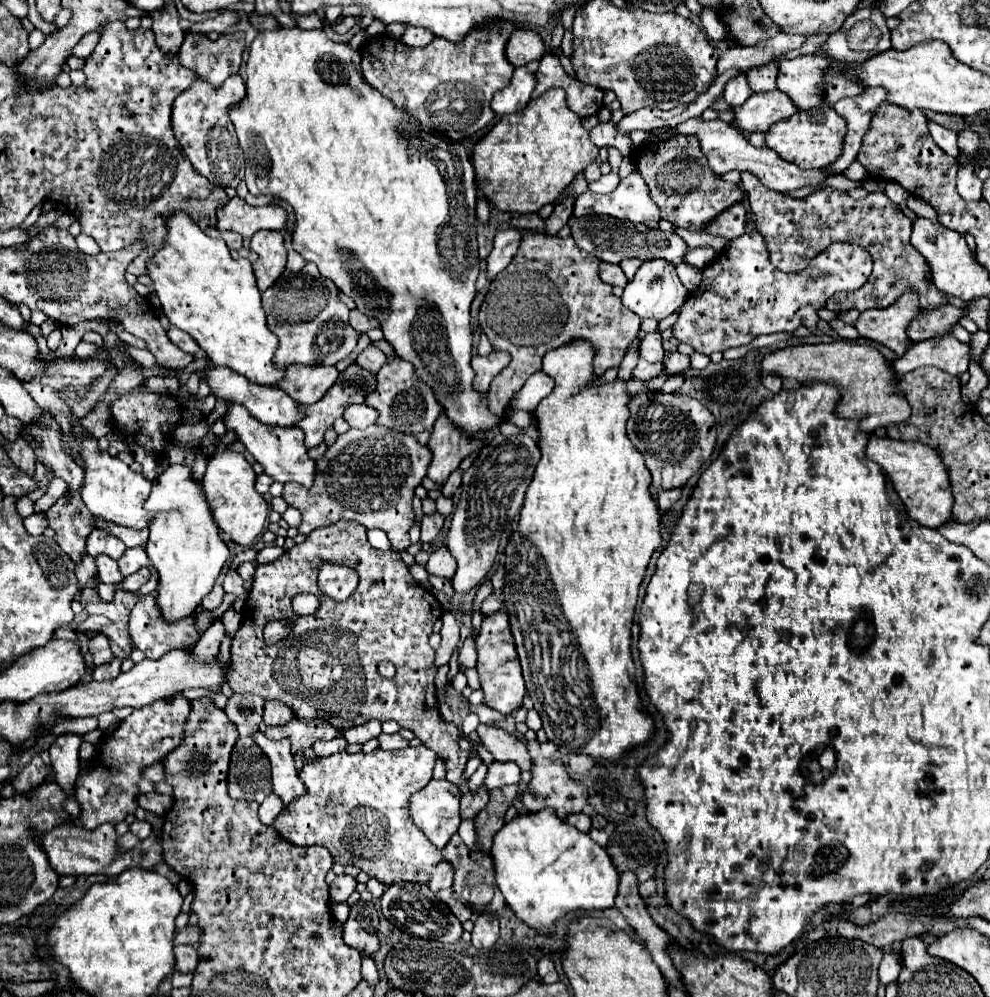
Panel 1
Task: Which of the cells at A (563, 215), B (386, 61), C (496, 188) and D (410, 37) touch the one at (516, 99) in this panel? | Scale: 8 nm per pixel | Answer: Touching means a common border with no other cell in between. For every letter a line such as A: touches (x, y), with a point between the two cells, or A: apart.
A: apart
B: touches (497, 91)
C: touches (515, 112)
D: apart

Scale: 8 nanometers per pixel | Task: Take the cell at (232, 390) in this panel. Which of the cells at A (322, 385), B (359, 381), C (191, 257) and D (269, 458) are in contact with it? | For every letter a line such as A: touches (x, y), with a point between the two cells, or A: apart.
A: touches (288, 395)
B: touches (301, 412)
C: touches (244, 376)
D: touches (259, 419)

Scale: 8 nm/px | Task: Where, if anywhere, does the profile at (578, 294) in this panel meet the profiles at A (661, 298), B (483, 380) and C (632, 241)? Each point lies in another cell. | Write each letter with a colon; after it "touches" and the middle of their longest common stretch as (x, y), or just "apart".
A: touches (629, 309)
B: touches (501, 369)
C: touches (584, 250)

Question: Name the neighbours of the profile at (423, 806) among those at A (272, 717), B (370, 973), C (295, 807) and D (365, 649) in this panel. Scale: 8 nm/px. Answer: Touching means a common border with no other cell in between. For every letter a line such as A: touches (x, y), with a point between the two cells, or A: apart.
A: apart
B: apart
C: touches (415, 823)
D: touches (456, 786)

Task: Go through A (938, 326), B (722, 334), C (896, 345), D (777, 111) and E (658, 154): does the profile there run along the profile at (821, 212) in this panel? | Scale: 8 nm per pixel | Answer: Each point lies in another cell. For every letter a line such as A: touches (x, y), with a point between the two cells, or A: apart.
A: touches (933, 307)
B: touches (816, 256)
C: touches (896, 300)
D: apart
E: touches (743, 190)

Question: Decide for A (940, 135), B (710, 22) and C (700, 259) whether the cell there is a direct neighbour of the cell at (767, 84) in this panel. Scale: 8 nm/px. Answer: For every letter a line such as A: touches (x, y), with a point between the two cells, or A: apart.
A: apart
B: apart
C: apart

